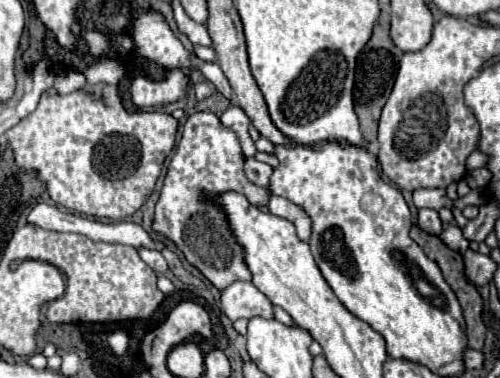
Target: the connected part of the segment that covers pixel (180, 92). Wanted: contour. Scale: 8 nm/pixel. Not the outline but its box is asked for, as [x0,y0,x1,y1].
[130,69,188,109]

